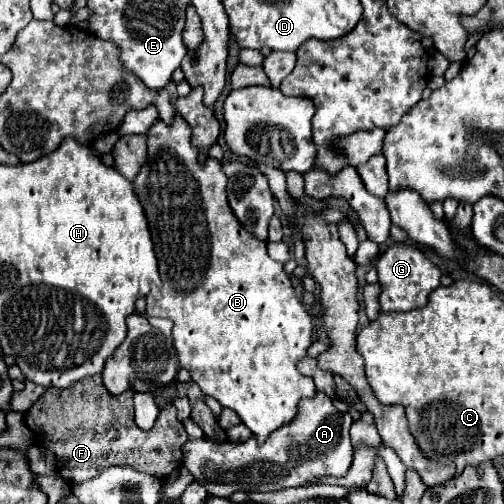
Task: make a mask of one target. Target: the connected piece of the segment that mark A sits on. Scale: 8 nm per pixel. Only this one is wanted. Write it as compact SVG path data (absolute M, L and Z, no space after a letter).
M316 392L314 398L300 402L300 414L290 424L272 432L266 442L250 438L248 442L214 442L206 436L192 438L182 446L184 466L200 482L208 494L232 496L234 492L276 492L288 486L306 486L320 478L338 478L352 464L348 412L342 412L334 402Z

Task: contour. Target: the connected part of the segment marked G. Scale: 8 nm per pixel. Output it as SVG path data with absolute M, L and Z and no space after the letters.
M392 244L390 248L386 248L376 264L376 272L378 272L378 282L382 286L380 292L380 312L410 312L416 308L422 308L428 304L428 296L432 294L432 290L436 290L440 286L440 268L424 256L424 252L414 246L414 244Z

